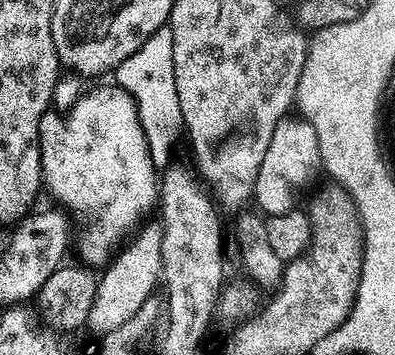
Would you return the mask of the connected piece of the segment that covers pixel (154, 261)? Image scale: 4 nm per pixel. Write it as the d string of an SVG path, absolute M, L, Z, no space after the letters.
M156 221L142 227L111 256L110 262L103 268L104 276L101 274L97 278L94 305L90 305L87 326L93 327L99 336L103 337L106 333L118 329L118 325L125 323L129 317L134 317L136 310L142 306L142 301L146 301L146 297L150 297L157 290L158 276L162 269L164 228Z

